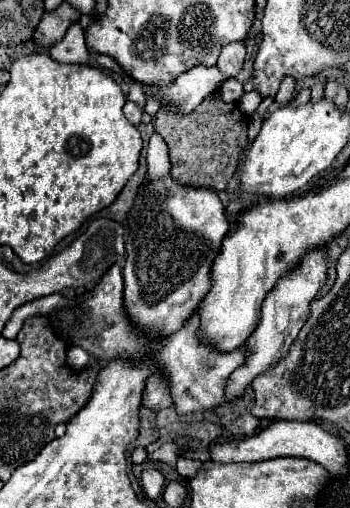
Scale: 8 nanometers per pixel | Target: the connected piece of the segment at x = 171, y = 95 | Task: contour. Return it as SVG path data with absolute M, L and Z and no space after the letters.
M197 65L195 69L179 75L171 85L151 85L151 89L169 105L175 105L183 115L189 115L209 93L217 91L223 81L225 77L217 67Z

